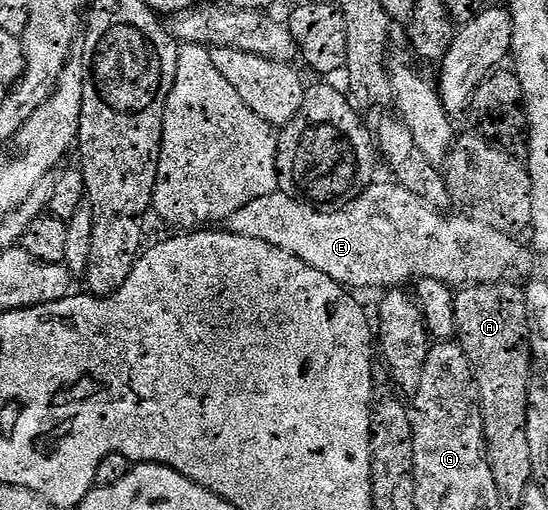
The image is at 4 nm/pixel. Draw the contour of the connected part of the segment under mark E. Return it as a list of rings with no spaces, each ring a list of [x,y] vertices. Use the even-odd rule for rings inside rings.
[[[373,181],[357,199],[349,199],[347,203],[335,209],[317,209],[306,205],[304,200],[295,199],[277,189],[274,194],[257,197],[250,205],[242,205],[238,213],[234,213],[226,221],[226,229],[238,237],[254,237],[254,241],[266,241],[266,245],[274,245],[326,273],[343,287],[380,287],[379,289],[396,289],[407,279],[419,281],[433,279],[447,283],[453,289],[465,285],[481,283],[503,283],[508,275],[520,263],[520,247],[507,231],[490,229],[490,225],[482,225],[482,221],[467,219],[459,213],[445,213],[435,209],[422,197],[410,193],[400,183]]]

